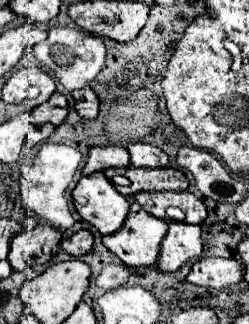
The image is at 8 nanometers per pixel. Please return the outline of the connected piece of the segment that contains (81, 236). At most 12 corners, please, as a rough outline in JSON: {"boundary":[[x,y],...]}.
{"boundary":[[81,229],[61,243],[73,257],[93,247],[91,231]]}

